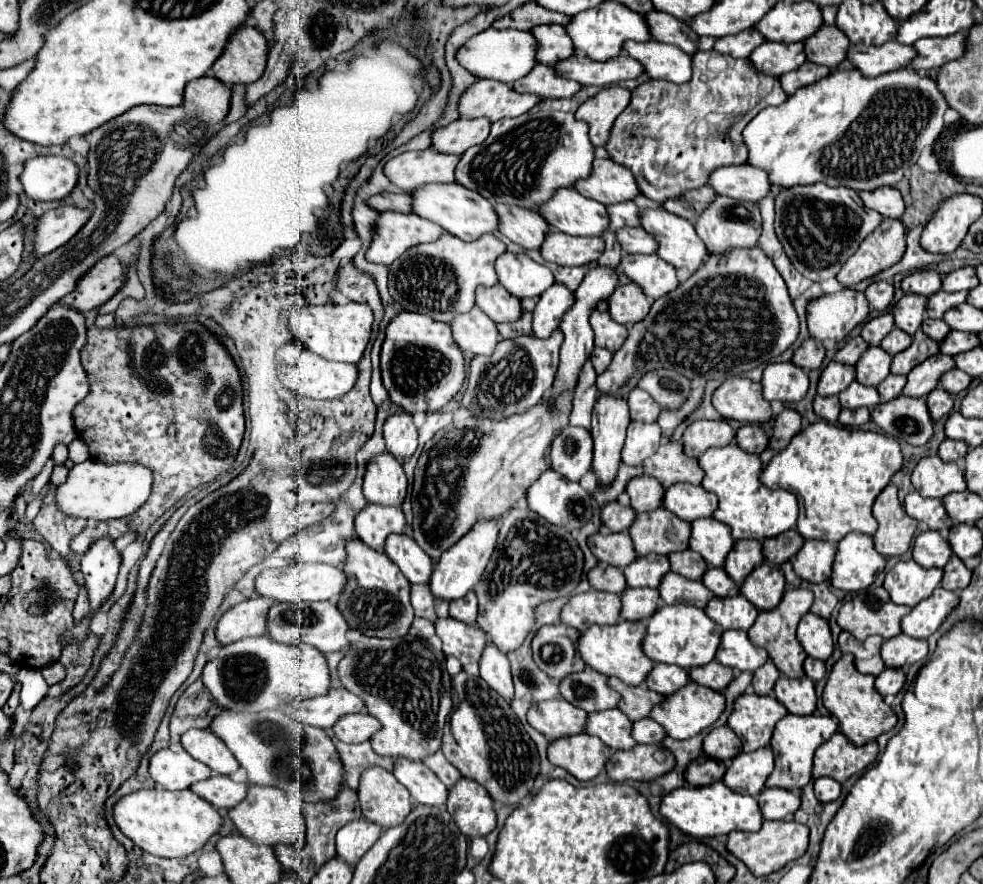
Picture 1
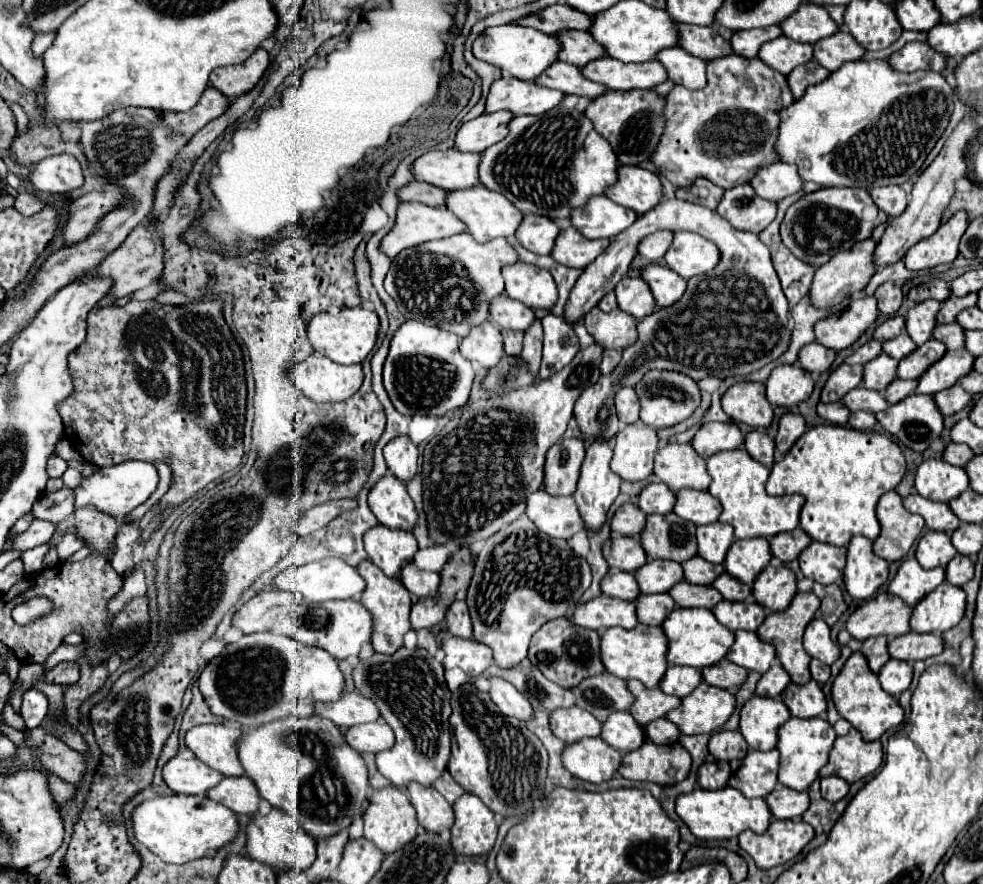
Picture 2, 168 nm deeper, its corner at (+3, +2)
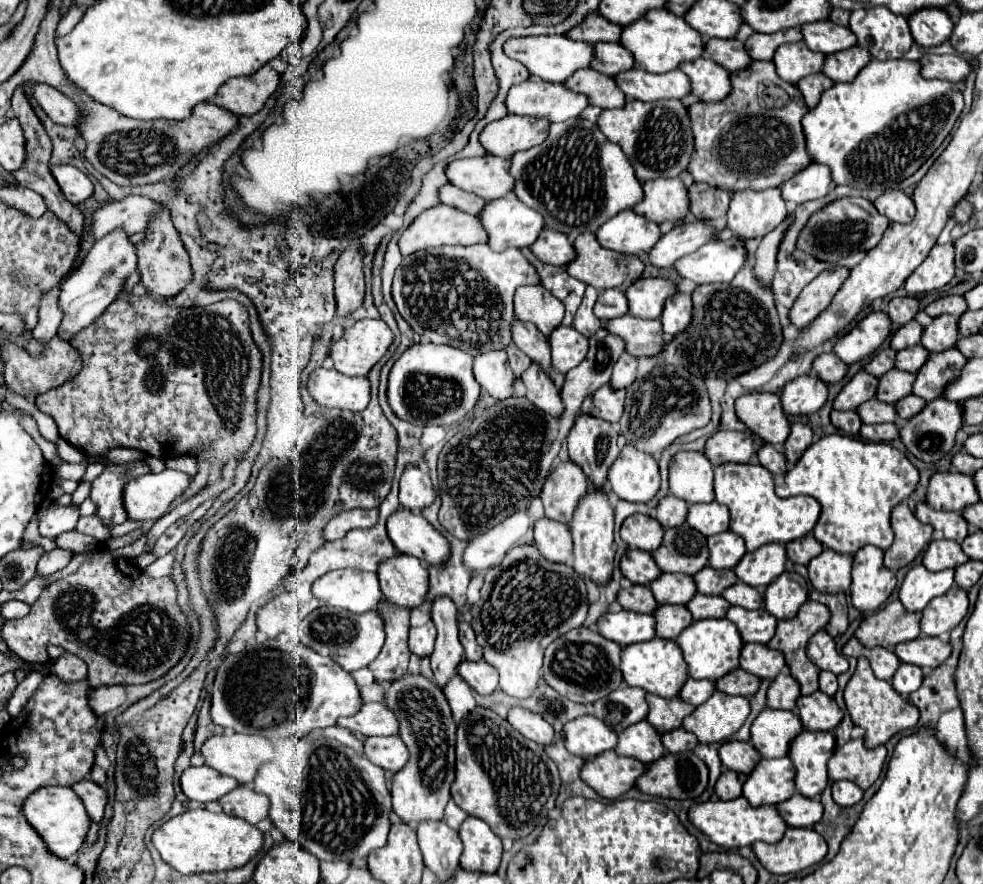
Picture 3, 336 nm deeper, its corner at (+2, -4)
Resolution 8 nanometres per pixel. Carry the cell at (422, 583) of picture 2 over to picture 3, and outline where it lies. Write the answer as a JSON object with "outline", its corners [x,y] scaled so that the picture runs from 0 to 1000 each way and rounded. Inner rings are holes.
{"outline":[[[449,674],[440,681],[440,704],[445,708],[445,733],[438,742],[440,771],[447,781],[465,765],[465,753],[473,747],[467,719],[465,719],[465,688],[463,683]]]}

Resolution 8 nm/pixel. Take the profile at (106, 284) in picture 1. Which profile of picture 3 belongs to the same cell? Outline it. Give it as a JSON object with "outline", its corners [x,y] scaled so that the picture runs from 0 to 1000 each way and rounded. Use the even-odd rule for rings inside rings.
{"outline":[[[166,231],[164,242],[154,251],[148,271],[139,276],[139,292],[141,292],[141,308],[143,308],[143,319],[150,326],[150,330],[154,335],[160,337],[176,337],[180,335],[184,328],[188,328],[188,324],[196,317],[196,305],[194,305],[194,296],[192,296],[192,287],[184,274],[182,262],[178,260],[174,244],[172,244],[172,235]]]}

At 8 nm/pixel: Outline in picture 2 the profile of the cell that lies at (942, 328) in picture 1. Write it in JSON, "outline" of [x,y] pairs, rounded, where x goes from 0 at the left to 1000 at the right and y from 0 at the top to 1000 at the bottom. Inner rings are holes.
{"outline":[[[966,364],[966,367],[952,367],[948,380],[950,380],[952,385],[960,387],[964,396],[981,394],[981,373],[979,373],[973,364]]]}

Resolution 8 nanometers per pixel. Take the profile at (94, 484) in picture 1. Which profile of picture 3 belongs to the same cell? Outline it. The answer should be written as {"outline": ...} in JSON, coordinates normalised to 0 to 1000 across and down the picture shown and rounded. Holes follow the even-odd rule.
{"outline":[[[168,529],[162,536],[145,536],[139,543],[133,543],[127,550],[125,557],[125,566],[127,566],[127,575],[133,588],[162,588],[164,584],[168,584],[172,579],[174,568],[182,566],[186,561],[186,557],[192,552],[194,548],[194,538],[188,534],[180,534],[180,532],[172,532]]]}

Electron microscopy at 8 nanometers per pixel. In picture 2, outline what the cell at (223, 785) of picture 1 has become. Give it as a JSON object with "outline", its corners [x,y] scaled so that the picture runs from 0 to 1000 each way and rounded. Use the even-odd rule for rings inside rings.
{"outline":[[[252,878],[242,880],[226,880],[224,887],[210,896],[212,903],[232,912],[240,921],[256,921],[262,919],[264,898]]]}

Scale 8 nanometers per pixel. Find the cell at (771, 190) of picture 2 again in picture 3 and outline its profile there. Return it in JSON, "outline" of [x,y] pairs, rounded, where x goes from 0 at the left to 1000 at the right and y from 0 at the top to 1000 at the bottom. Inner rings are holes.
{"outline":[[[825,186],[823,190],[807,199],[807,204],[795,208],[797,226],[805,231],[819,231],[823,226],[837,224],[843,219],[845,213],[845,192],[839,186]]]}

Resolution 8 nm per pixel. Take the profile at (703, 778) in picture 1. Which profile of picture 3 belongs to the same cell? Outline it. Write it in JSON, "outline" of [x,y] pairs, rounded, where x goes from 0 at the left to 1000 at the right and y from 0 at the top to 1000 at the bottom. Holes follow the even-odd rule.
{"outline":[[[736,871],[736,876],[731,878],[731,882],[727,887],[727,898],[733,905],[748,905],[748,903],[754,900],[758,882],[760,882],[760,878],[754,876],[754,873],[750,876],[750,873],[744,873],[744,871]]]}

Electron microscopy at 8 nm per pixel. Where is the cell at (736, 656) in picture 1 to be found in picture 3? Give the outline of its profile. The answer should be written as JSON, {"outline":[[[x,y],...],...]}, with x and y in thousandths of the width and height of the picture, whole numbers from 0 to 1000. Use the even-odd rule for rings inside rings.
{"outline":[[[758,729],[754,738],[754,756],[772,765],[786,769],[799,753],[799,742],[795,735],[786,735],[778,729]]]}

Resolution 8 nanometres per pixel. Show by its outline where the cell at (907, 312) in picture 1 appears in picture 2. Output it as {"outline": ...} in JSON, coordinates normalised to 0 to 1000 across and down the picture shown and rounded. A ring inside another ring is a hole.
{"outline":[[[940,339],[924,351],[922,376],[934,391],[948,382],[948,373],[952,369],[952,351],[956,351],[956,342],[952,339]]]}

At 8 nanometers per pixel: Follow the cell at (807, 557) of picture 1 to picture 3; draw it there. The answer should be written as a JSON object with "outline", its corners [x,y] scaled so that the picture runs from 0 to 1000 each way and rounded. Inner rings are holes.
{"outline":[[[839,620],[821,638],[823,656],[833,670],[862,670],[866,663],[866,638],[866,627],[851,627]]]}

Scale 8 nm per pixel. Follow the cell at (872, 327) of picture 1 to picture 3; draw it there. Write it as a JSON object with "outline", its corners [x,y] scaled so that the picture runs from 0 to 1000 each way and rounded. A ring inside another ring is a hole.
{"outline":[[[927,362],[925,367],[917,369],[908,382],[906,382],[906,394],[908,396],[921,396],[927,391],[933,391],[937,387],[937,378],[939,378],[939,369],[933,362]]]}

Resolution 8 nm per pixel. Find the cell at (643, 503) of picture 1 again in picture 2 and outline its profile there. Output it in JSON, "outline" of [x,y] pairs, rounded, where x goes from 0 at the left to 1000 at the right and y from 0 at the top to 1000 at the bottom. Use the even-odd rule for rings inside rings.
{"outline":[[[661,545],[649,559],[649,575],[657,581],[680,581],[688,568],[686,557],[673,545]]]}

